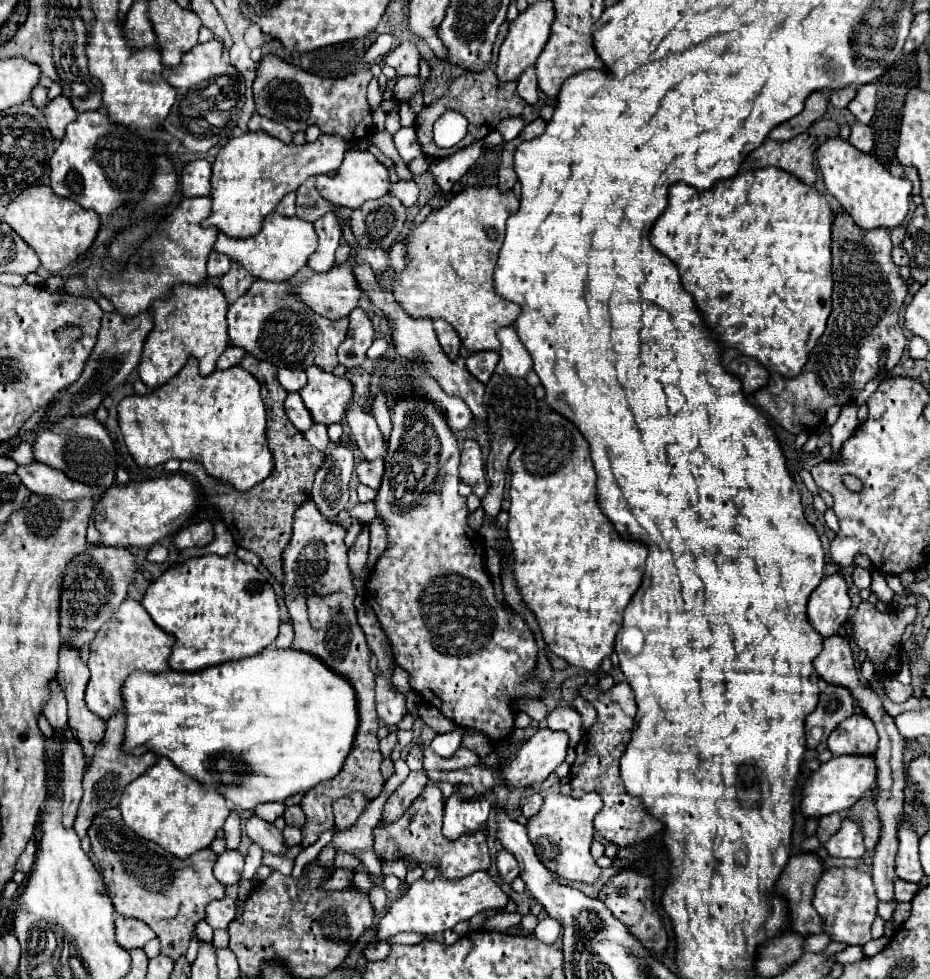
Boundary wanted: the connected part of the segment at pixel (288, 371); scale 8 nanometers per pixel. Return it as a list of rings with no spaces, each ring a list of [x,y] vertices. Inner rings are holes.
[[[281,368],[279,370],[279,382],[281,386],[287,390],[287,392],[299,392],[307,378],[305,378],[305,372],[303,370],[295,370],[295,368]]]

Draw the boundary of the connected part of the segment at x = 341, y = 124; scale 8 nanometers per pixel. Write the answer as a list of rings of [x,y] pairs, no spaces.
[[[267,54],[259,62],[257,78],[253,82],[253,94],[257,112],[285,124],[291,132],[307,130],[307,126],[317,124],[323,134],[339,134],[341,138],[351,142],[373,132],[371,108],[365,98],[365,90],[371,78],[371,70],[363,70],[357,74],[347,74],[343,78],[325,80],[281,60],[277,54]]]

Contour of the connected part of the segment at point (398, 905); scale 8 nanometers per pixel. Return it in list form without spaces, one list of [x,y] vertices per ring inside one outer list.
[[[487,870],[473,872],[471,876],[465,876],[459,880],[447,880],[443,876],[437,876],[433,882],[427,882],[421,878],[415,884],[411,884],[409,890],[397,902],[389,906],[387,914],[381,918],[377,926],[377,938],[387,940],[399,932],[441,934],[483,910],[503,908],[507,900],[509,900],[507,894],[499,888],[499,884],[489,876]]]

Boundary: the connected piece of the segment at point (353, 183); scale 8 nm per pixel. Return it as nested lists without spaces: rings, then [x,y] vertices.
[[[347,150],[345,160],[343,160],[337,176],[329,178],[325,174],[319,174],[317,180],[315,180],[315,186],[325,200],[329,200],[337,206],[355,210],[357,206],[361,206],[367,200],[375,200],[375,198],[385,196],[391,188],[391,180],[389,180],[389,168],[385,164],[381,164],[371,152],[367,152],[367,150]]]

